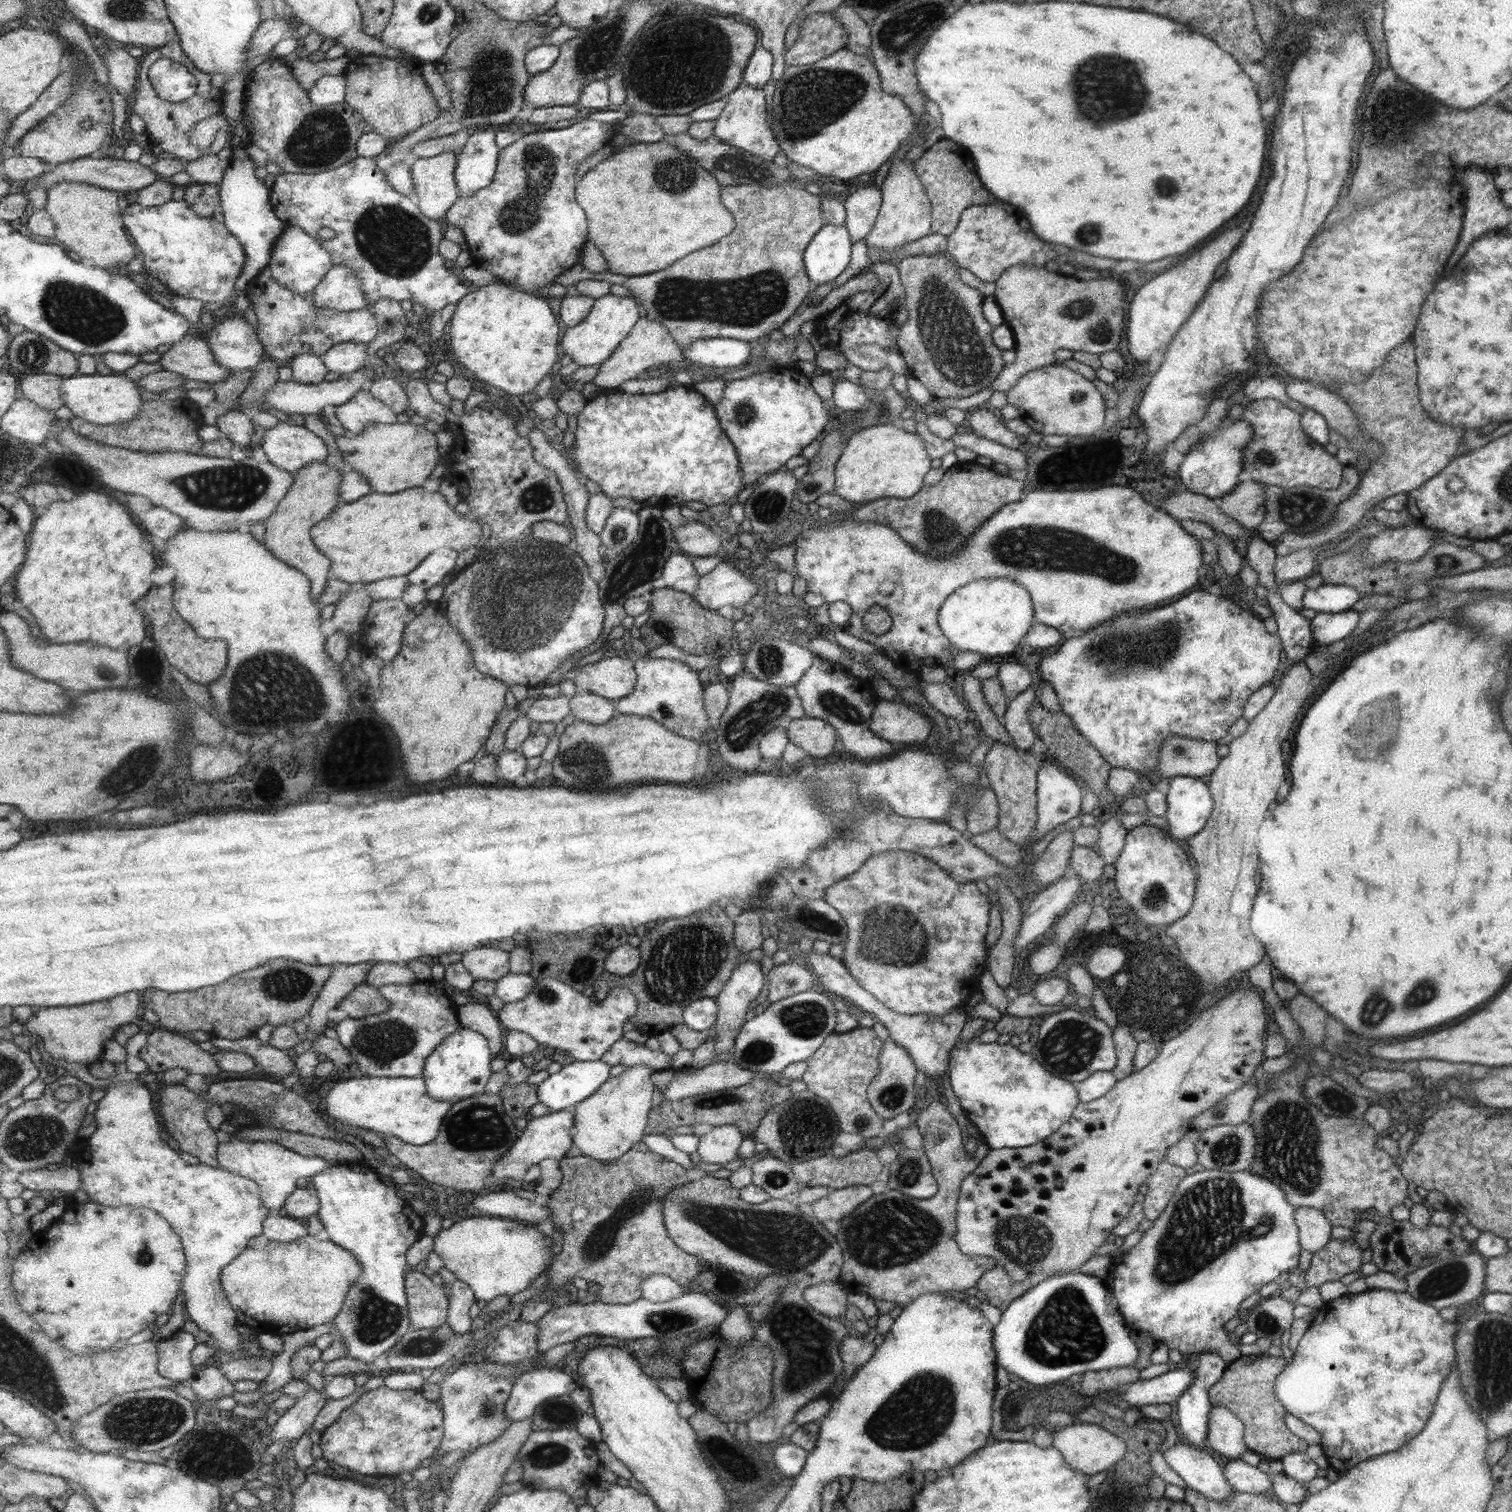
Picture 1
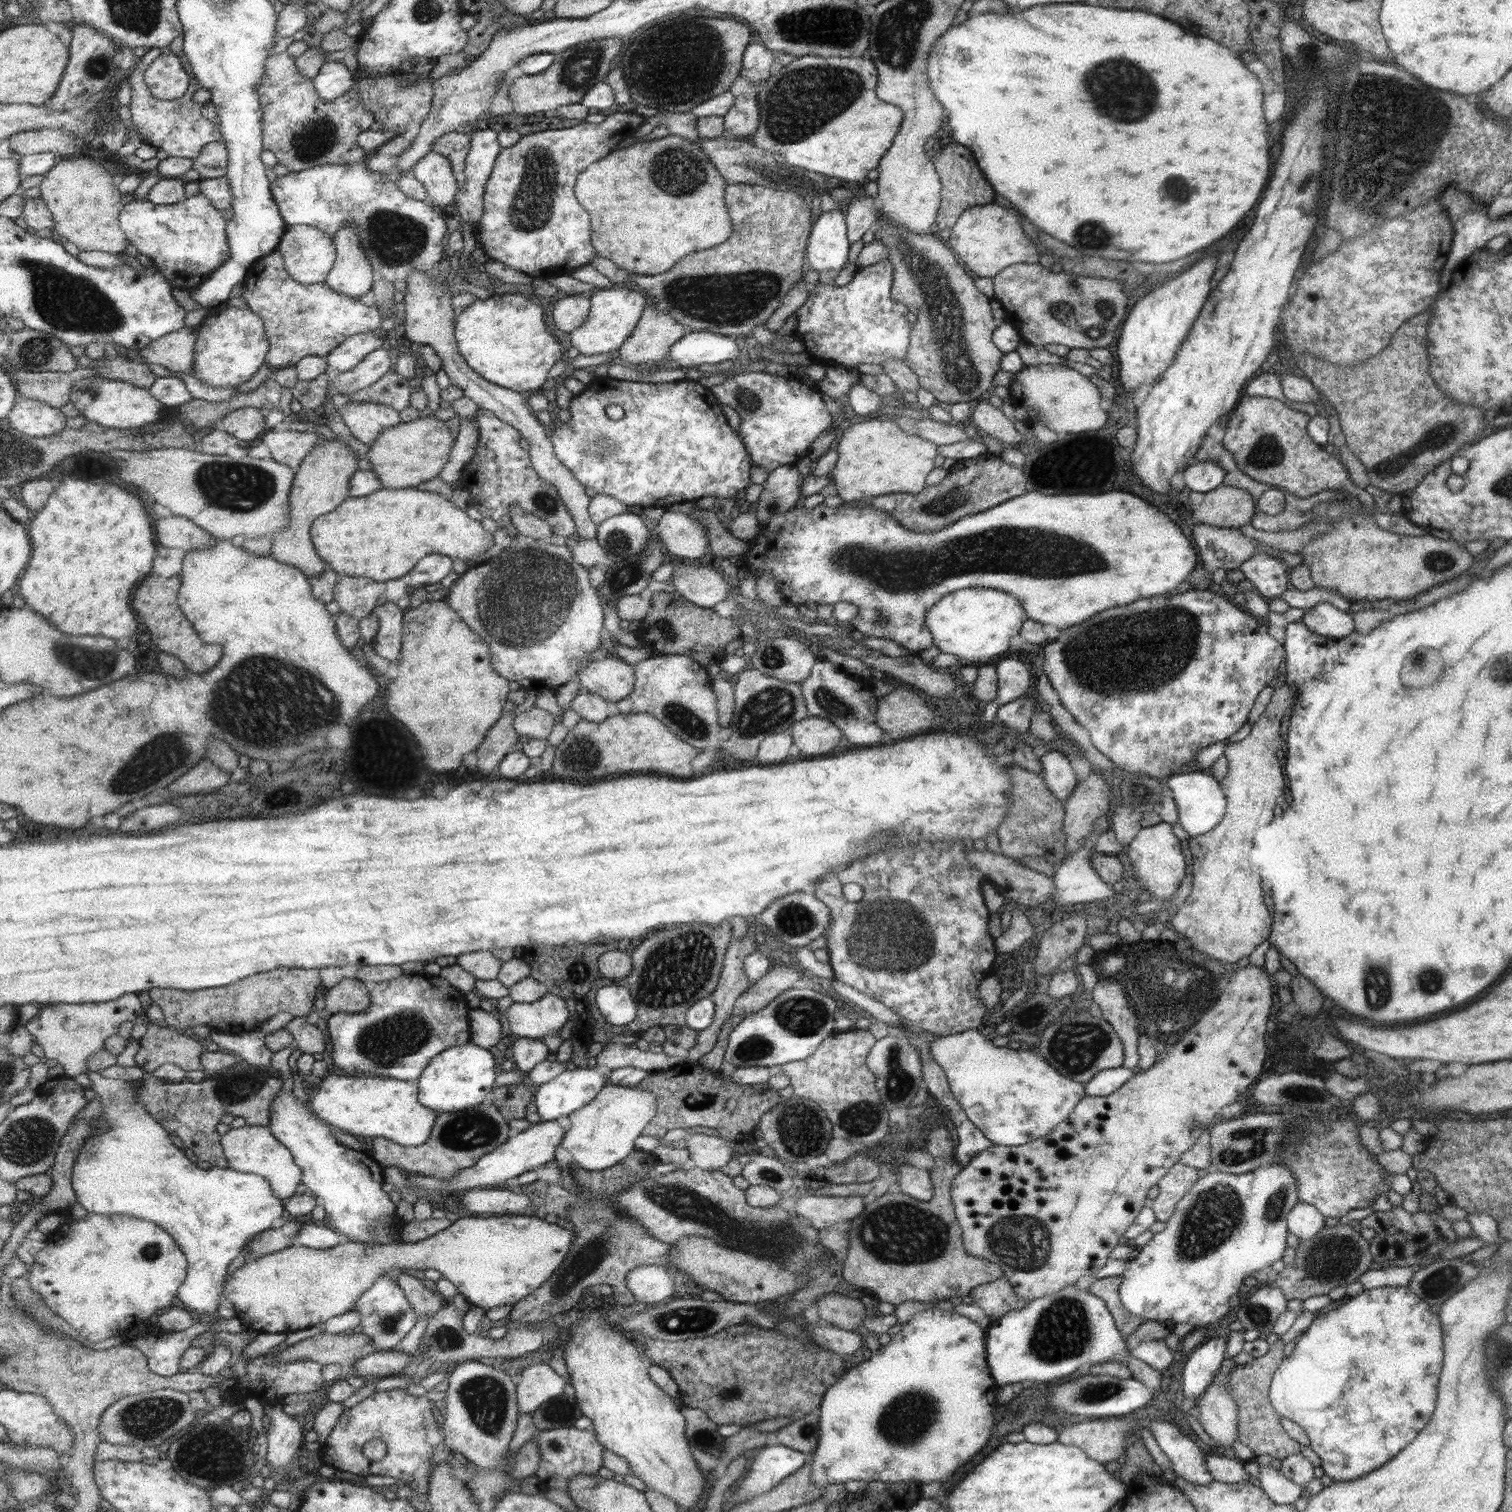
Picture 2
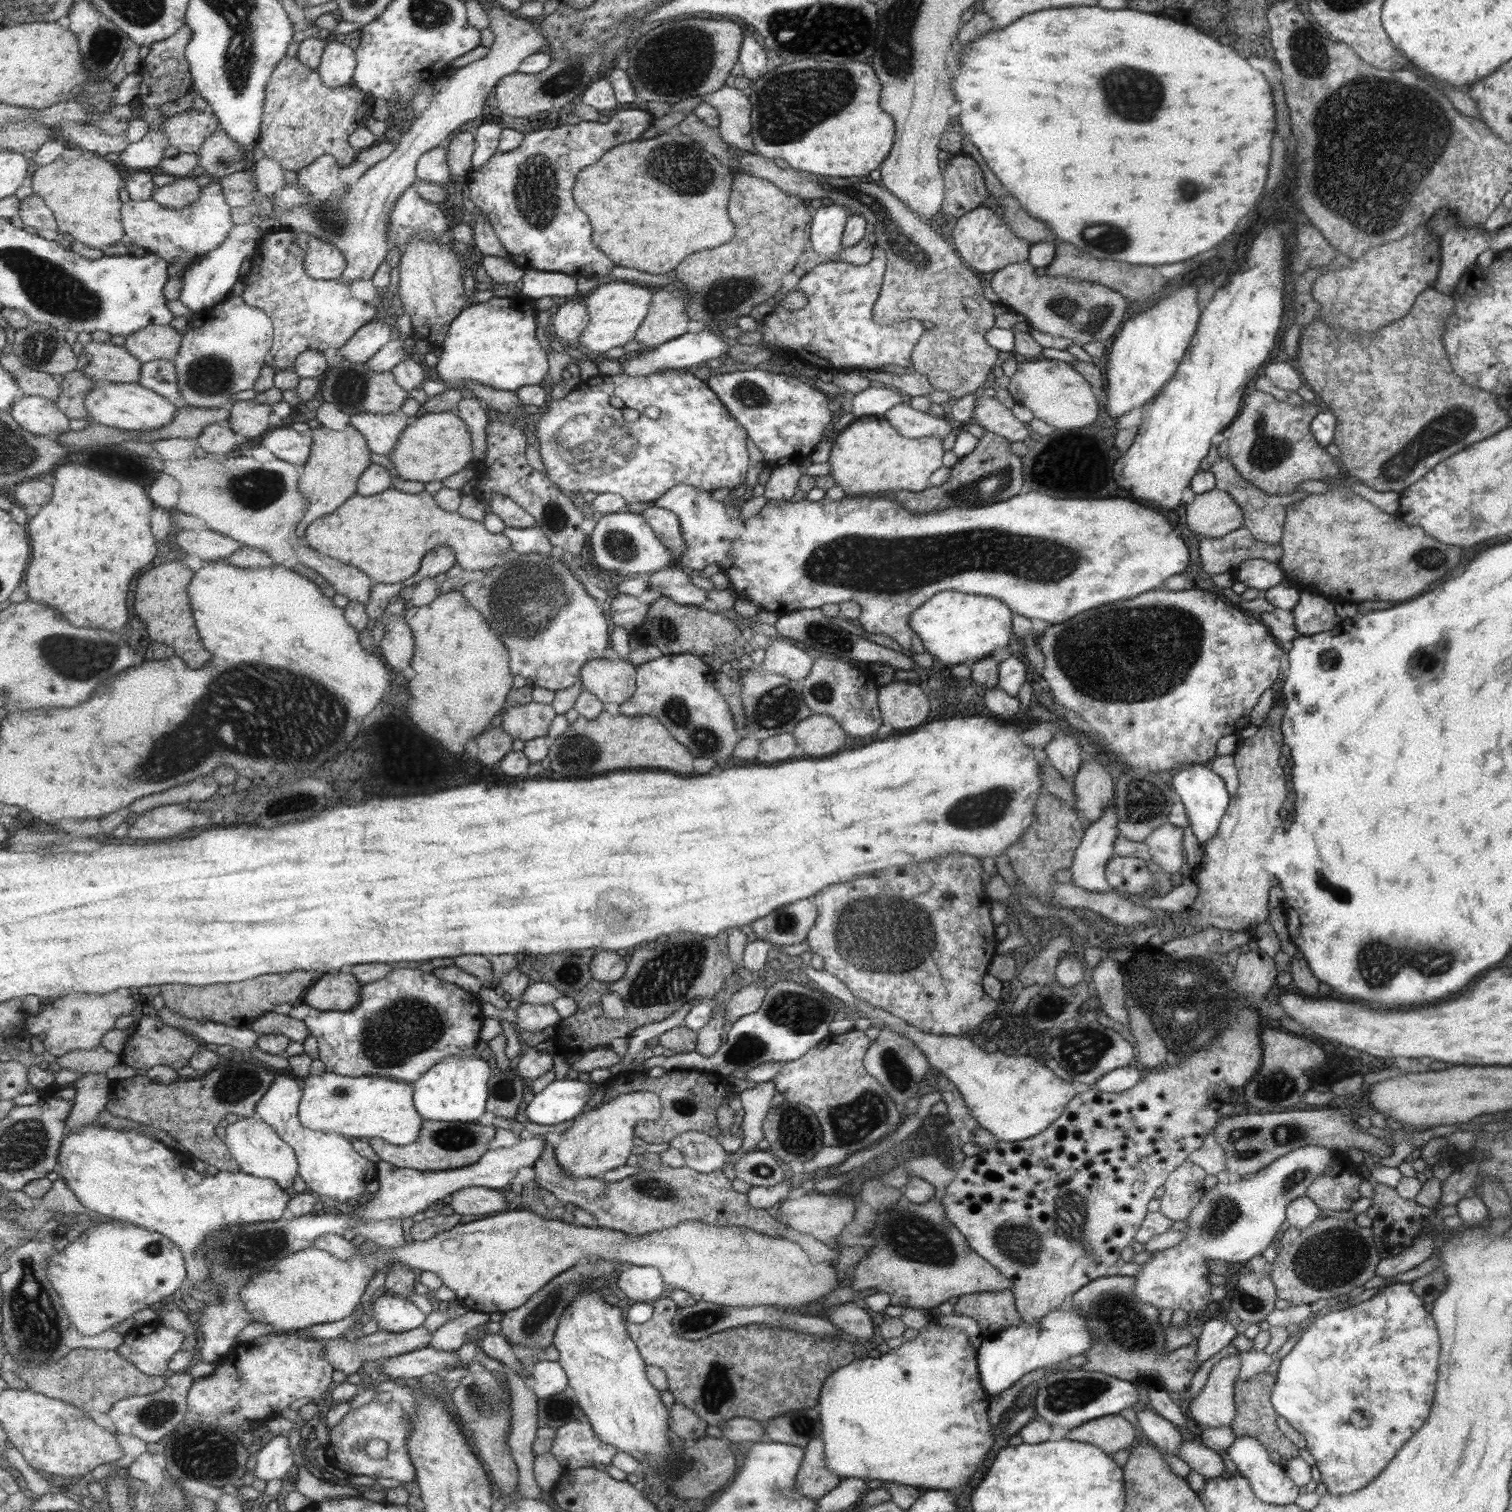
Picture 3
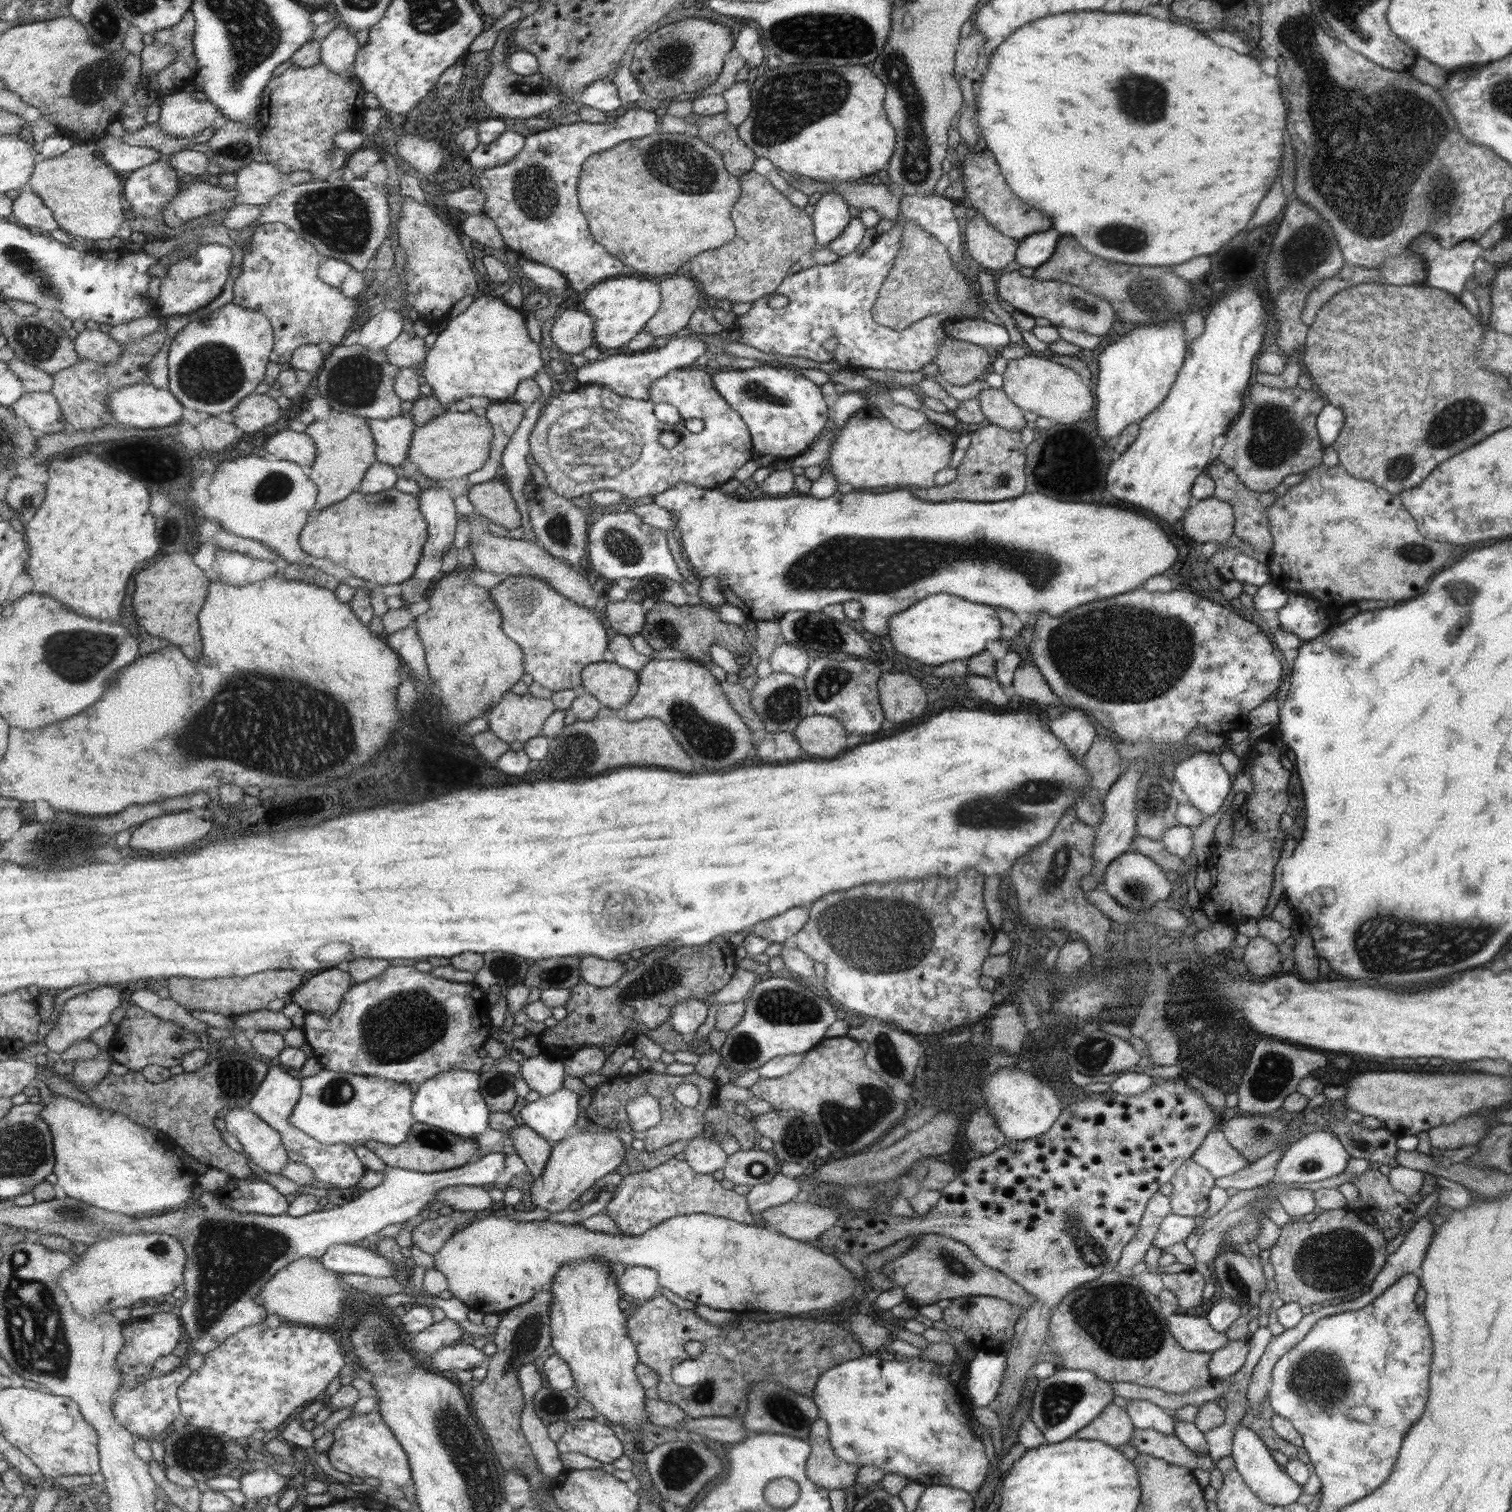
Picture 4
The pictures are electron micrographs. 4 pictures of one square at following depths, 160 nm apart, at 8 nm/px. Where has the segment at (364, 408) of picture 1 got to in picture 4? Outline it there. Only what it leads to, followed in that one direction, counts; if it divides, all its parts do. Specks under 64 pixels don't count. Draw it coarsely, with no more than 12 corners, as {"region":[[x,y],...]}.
{"region":[[397,416],[368,419],[378,460],[403,466],[417,424]]}

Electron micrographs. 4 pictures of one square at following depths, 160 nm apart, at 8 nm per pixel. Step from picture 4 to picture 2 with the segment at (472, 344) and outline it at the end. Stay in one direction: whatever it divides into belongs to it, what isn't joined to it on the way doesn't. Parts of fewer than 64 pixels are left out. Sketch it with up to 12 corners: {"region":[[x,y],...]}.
{"region":[[526,291],[457,317],[469,366],[536,392],[565,350]]}

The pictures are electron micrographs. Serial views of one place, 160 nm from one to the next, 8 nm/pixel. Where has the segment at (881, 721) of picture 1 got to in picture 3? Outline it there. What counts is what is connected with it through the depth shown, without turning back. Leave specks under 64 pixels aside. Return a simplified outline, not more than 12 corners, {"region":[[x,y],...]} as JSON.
{"region":[[906,681],[882,685],[883,725],[919,726],[929,714],[923,692]]}

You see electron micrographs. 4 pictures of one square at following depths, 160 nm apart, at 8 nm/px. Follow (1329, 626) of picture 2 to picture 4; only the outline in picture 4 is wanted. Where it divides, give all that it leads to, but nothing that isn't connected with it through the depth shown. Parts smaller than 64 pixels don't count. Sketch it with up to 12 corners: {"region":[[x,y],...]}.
{"region":[[1288,595],[1277,610],[1279,627],[1308,641],[1328,630],[1319,602]]}

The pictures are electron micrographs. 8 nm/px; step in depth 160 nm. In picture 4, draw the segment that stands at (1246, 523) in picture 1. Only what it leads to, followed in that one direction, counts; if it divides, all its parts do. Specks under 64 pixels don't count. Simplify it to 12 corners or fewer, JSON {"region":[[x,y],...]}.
{"region":[[1218,498],[1186,509],[1189,538],[1222,543],[1233,538],[1233,511]]}

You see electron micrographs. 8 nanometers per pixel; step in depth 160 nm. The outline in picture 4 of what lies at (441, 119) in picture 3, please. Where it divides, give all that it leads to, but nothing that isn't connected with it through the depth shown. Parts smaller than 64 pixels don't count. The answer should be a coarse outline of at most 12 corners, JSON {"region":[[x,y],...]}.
{"region":[[364,178],[289,186],[259,225],[284,222],[326,258],[372,266],[387,187]]}

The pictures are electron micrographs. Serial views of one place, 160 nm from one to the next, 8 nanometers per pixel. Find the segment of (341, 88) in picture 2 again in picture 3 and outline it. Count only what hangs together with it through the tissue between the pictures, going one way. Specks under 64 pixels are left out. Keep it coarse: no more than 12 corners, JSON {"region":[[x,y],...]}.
{"region":[[330,39],[316,69],[327,85],[352,84],[356,50]]}

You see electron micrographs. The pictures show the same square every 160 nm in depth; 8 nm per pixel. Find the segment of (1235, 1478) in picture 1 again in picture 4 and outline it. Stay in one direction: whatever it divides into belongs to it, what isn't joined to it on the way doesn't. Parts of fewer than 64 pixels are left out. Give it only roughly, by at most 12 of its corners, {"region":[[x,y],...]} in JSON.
{"region":[[1134,1428],[1129,1443],[1139,1453],[1208,1472],[1207,1454],[1186,1450],[1174,1434]]}

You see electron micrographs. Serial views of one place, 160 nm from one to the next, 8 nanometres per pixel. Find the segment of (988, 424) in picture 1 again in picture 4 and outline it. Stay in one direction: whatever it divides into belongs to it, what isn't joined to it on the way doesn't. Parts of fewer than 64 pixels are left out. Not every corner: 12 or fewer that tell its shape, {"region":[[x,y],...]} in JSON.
{"region":[[1004,390],[978,392],[989,424],[1021,430],[1025,420]]}

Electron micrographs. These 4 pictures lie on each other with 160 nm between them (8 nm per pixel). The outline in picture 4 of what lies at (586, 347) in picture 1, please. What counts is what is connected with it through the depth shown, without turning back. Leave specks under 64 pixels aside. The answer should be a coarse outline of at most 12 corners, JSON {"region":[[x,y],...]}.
{"region":[[653,280],[593,286],[596,342],[625,348],[659,312]]}

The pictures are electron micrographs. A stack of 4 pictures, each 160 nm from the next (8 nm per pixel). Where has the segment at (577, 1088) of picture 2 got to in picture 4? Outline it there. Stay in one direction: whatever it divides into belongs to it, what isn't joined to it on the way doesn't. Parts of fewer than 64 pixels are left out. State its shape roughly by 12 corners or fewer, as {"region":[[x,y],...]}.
{"region":[[563,1087],[519,1114],[554,1146],[574,1134],[579,1095]]}

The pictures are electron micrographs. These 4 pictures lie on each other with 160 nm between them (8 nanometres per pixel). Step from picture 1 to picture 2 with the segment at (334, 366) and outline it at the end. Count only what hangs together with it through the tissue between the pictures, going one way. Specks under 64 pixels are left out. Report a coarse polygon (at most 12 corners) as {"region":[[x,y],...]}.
{"region":[[384,334],[349,337],[328,354],[340,373],[356,368],[383,346]]}

